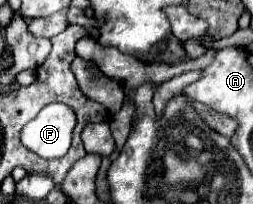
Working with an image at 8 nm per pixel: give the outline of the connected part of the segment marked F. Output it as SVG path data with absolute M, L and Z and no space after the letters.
M48 104L22 128L20 142L40 158L62 158L72 144L74 126L76 114L68 104Z

